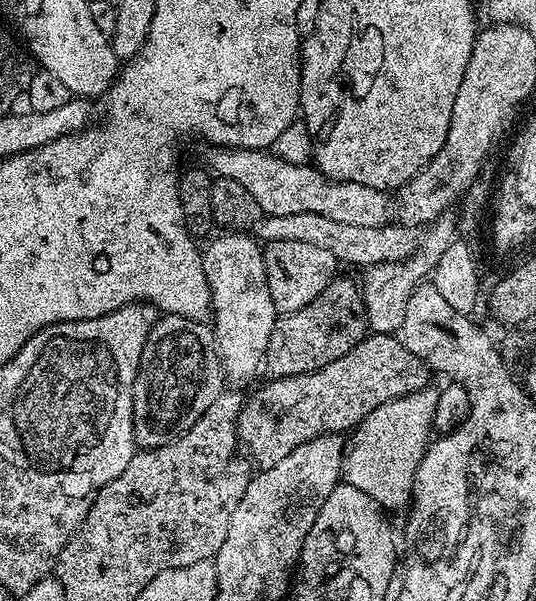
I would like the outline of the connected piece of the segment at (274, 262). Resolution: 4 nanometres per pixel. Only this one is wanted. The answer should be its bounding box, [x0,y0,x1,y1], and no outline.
[263,242,341,314]

